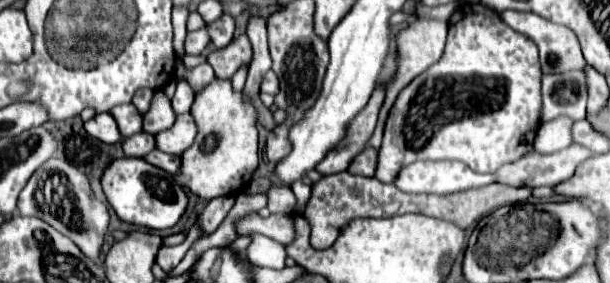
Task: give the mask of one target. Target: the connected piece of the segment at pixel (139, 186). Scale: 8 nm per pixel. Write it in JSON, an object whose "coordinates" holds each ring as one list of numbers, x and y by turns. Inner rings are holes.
{"coordinates":[[124,157,114,161,106,169,106,175,102,177,102,189,106,191,108,203,112,205,116,215,122,221,138,227,148,227,158,231,172,229,188,207,188,195,184,187,172,175,146,163,144,159]]}

